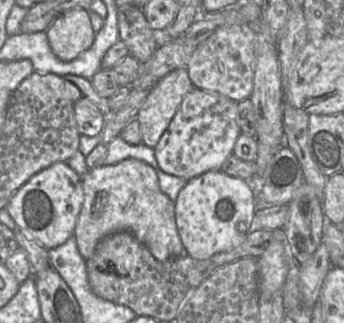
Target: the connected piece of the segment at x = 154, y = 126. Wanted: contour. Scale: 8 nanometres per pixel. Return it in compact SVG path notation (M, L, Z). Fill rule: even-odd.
M186 68L176 69L157 82L136 117L140 123L143 144L150 148L157 145L184 96L193 88Z

